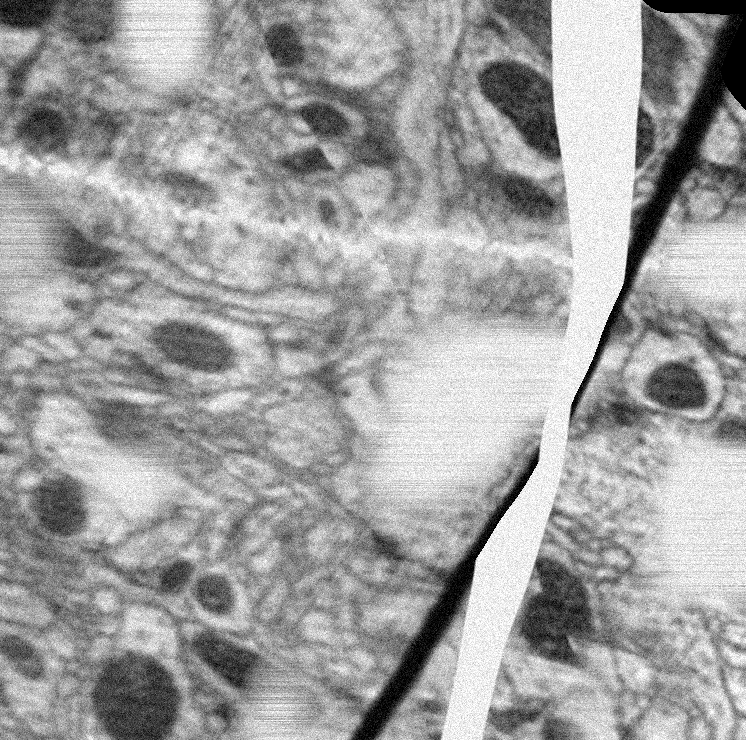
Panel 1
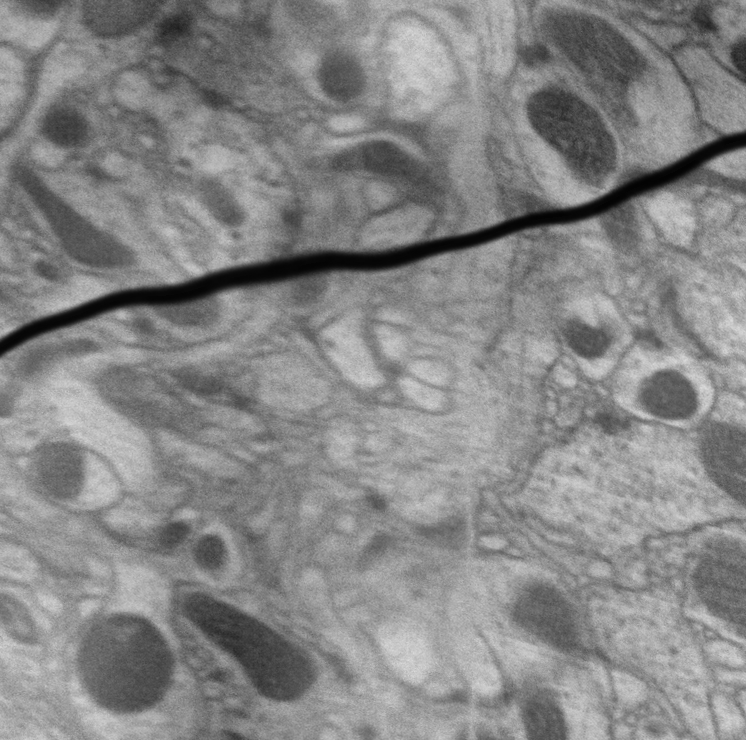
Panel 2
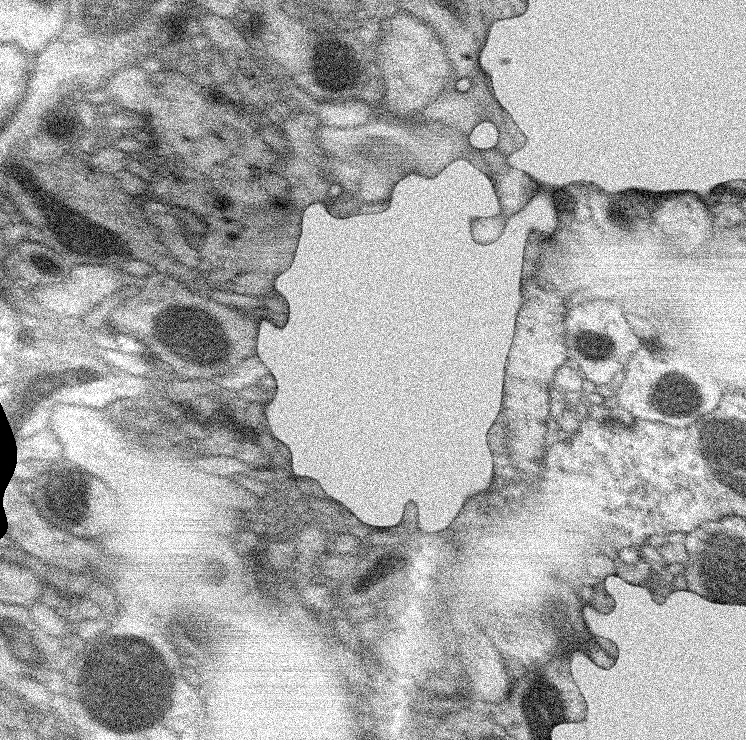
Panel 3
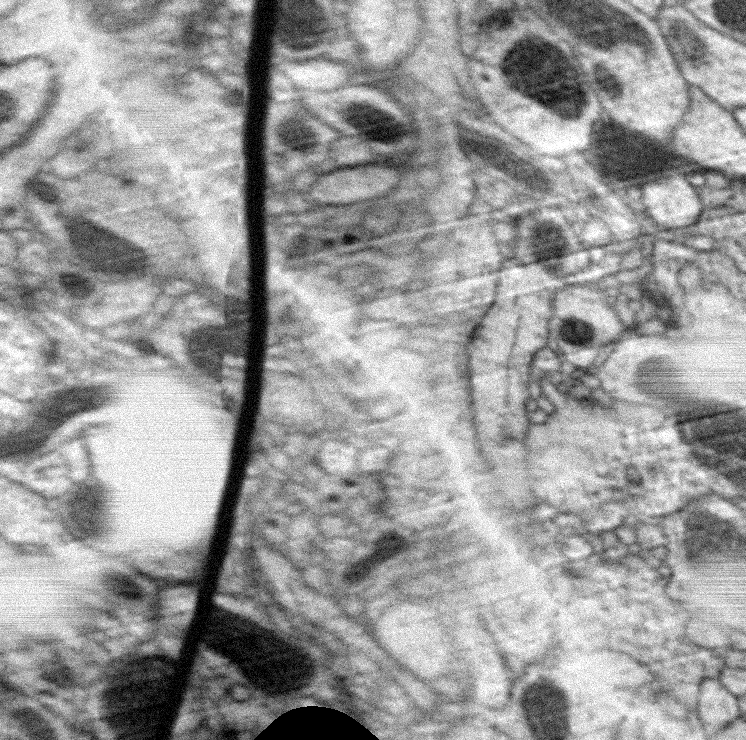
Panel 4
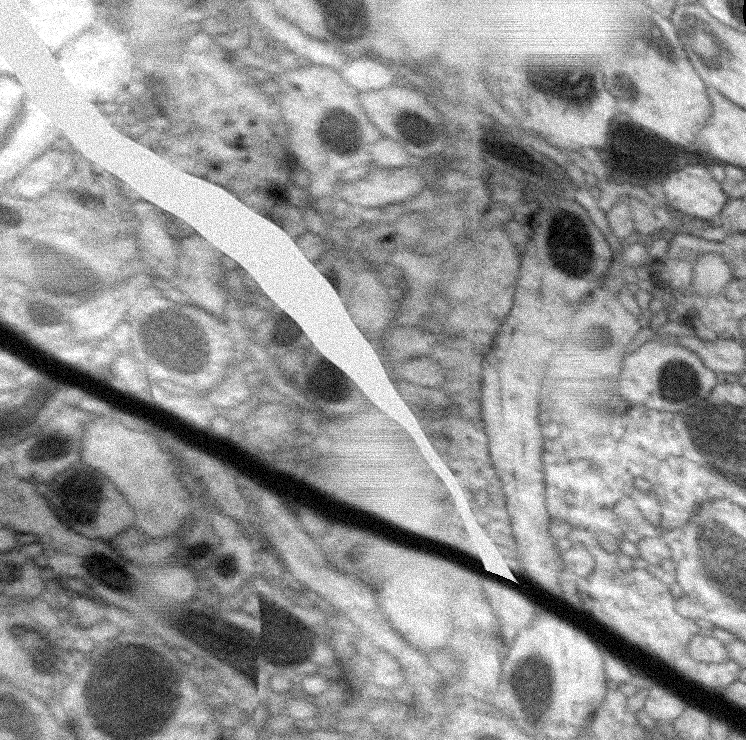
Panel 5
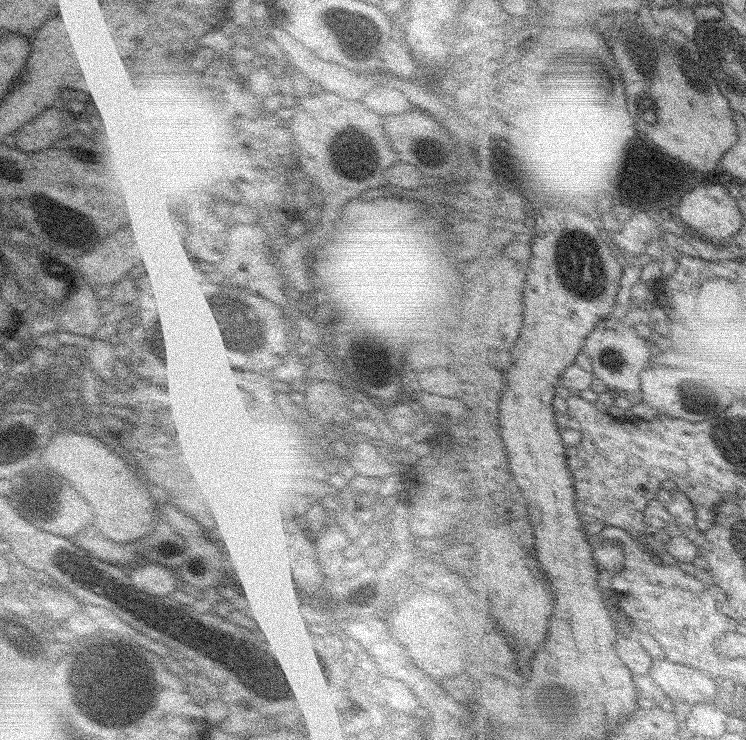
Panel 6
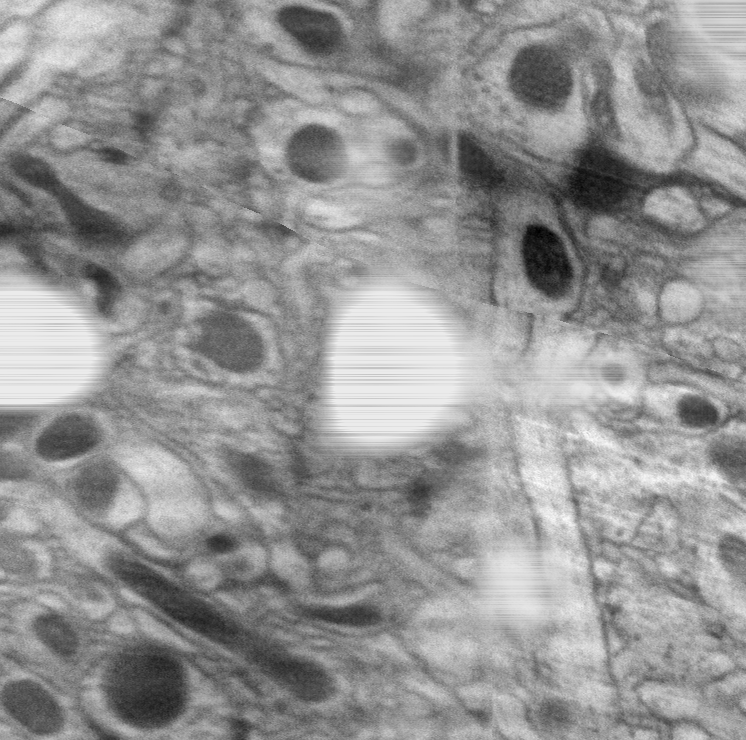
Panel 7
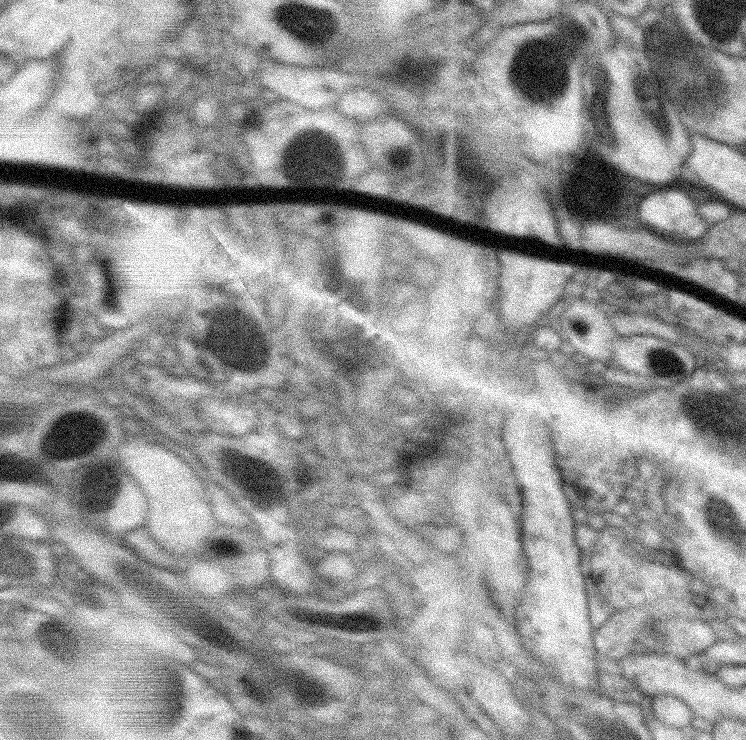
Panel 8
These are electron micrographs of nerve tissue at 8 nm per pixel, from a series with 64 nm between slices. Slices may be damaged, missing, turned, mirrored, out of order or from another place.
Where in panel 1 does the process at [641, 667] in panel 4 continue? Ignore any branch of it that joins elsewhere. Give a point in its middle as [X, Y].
[639, 675]

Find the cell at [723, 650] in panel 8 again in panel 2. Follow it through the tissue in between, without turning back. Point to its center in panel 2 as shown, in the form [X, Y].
[648, 628]

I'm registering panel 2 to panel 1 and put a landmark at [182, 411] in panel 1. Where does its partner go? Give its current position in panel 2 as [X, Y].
[171, 366]

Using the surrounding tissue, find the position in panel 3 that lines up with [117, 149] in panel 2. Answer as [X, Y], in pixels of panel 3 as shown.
[111, 144]

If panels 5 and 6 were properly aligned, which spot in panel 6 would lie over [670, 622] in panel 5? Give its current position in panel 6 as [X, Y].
[708, 619]

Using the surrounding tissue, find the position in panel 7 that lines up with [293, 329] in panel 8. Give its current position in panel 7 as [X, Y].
[307, 367]

